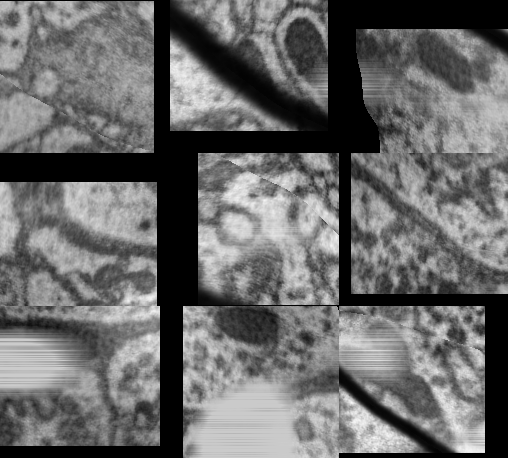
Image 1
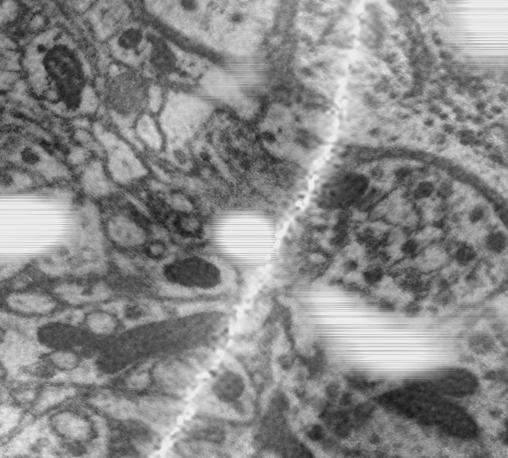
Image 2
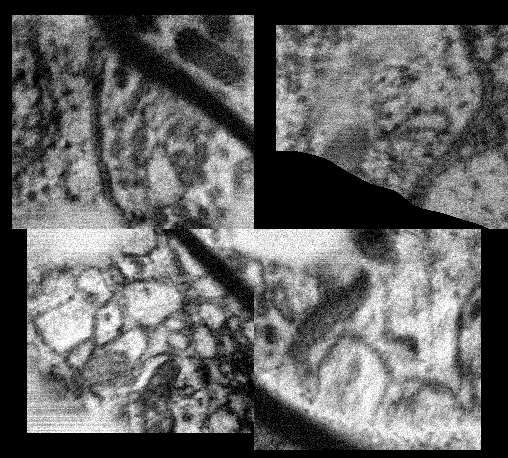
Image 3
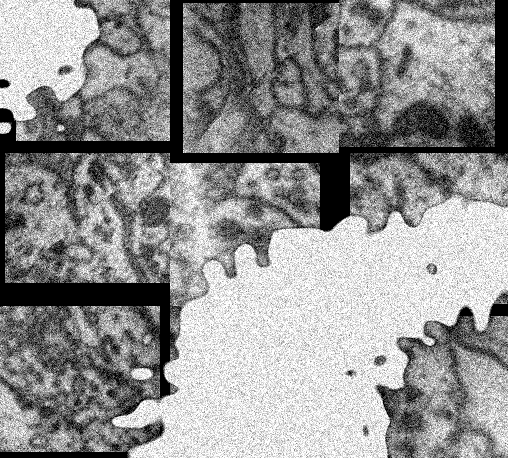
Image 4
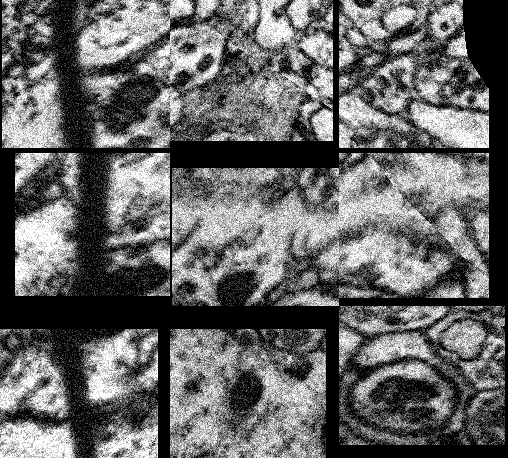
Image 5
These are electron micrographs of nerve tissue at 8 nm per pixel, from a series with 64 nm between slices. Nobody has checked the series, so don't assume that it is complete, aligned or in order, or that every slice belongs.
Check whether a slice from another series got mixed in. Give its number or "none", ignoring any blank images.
none

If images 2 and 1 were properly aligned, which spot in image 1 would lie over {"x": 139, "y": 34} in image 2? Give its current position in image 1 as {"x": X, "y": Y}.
{"x": 143, "y": 271}

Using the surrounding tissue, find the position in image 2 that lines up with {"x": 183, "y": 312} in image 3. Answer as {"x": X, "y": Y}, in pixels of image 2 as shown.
{"x": 94, "y": 169}

